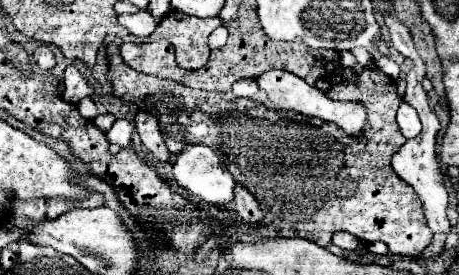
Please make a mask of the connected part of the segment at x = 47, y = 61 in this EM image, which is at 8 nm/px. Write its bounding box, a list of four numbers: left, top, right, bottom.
[34,44,55,70]

